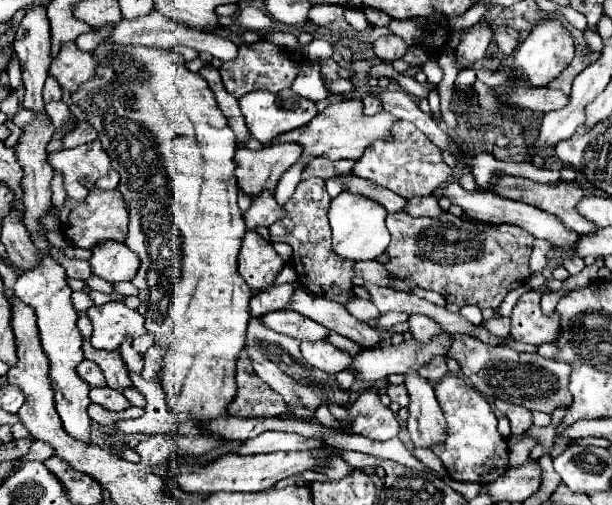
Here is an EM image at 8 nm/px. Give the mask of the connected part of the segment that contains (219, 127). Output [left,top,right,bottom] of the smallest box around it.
[71,38,251,458]

